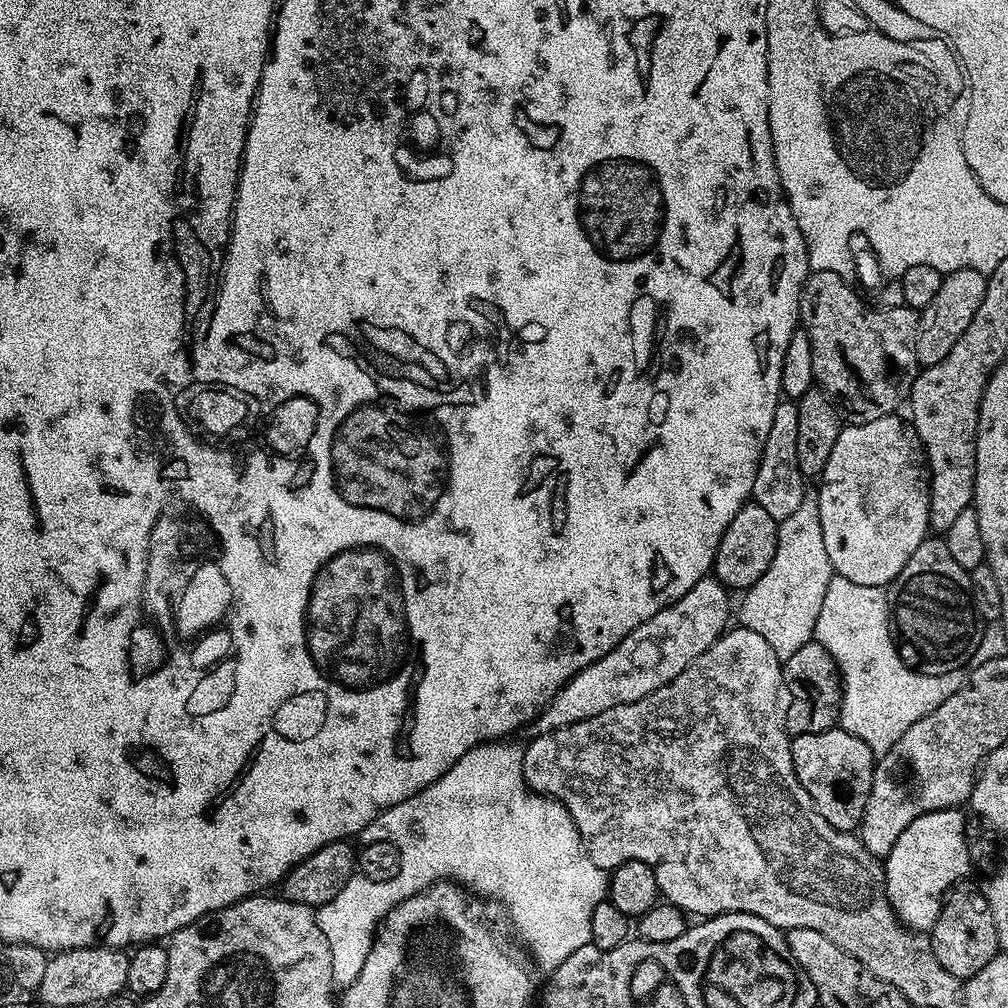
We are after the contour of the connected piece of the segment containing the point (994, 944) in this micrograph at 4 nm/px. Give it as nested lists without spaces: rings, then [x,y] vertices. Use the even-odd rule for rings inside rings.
[[[957,886],[945,896],[944,905],[940,907],[936,924],[930,933],[938,962],[942,962],[942,966],[946,966],[946,970],[950,970],[950,974],[957,978],[978,974],[986,962],[998,955],[1000,948],[987,895],[983,891],[975,892],[972,888],[963,887]]]

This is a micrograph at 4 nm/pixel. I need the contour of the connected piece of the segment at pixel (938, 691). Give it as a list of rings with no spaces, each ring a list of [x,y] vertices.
[[[837,574],[833,575],[830,586],[826,586],[814,640],[834,657],[840,669],[839,727],[854,734],[854,738],[862,738],[876,758],[885,756],[914,722],[938,710],[950,694],[968,681],[967,667],[937,676],[928,676],[915,667],[907,668],[890,627],[887,591],[880,586],[858,585]]]

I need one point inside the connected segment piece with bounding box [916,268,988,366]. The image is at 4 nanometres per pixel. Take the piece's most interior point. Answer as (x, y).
(941, 324)

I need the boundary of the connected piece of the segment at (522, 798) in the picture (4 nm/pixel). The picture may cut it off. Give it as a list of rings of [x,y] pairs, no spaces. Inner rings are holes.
[[[489,742],[471,748],[469,752],[462,754],[462,758],[458,758],[458,762],[454,762],[454,766],[450,766],[450,770],[446,770],[446,774],[442,774],[442,778],[430,782],[430,786],[426,786],[418,794],[390,806],[384,812],[379,812],[360,832],[359,839],[364,842],[374,839],[393,842],[408,840],[408,849],[405,847],[400,853],[400,869],[398,874],[394,874],[394,878],[390,878],[386,882],[374,882],[370,878],[354,874],[350,878],[350,882],[346,882],[346,886],[342,886],[342,890],[338,890],[338,894],[334,894],[334,898],[330,898],[330,902],[326,902],[320,908],[315,909],[318,926],[330,942],[330,962],[334,962],[332,982],[337,989],[348,988],[356,981],[358,974],[362,974],[362,968],[366,966],[366,958],[372,949],[372,941],[376,938],[376,929],[379,928],[380,921],[386,918],[386,914],[390,914],[390,910],[394,910],[394,906],[398,906],[406,898],[418,894],[424,888],[432,887],[433,884],[439,884],[441,880],[451,880],[477,897],[489,896],[490,899],[504,904],[509,918],[512,919],[513,926],[516,927],[517,934],[520,935],[521,942],[528,947],[529,954],[536,959],[537,966],[544,971],[544,974],[552,973],[559,964],[566,962],[566,958],[570,958],[570,954],[574,954],[574,950],[582,950],[582,946],[592,943],[590,938],[590,914],[594,914],[594,906],[601,904],[608,895],[609,873],[597,866],[588,857],[588,852],[584,849],[584,843],[580,841],[578,830],[566,808],[559,804],[557,800],[553,800],[552,797],[542,796],[539,792],[533,792],[529,788],[524,777],[524,748],[521,745],[508,743],[512,742]]]

